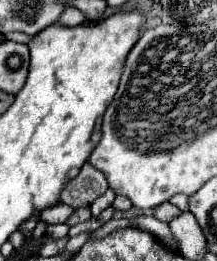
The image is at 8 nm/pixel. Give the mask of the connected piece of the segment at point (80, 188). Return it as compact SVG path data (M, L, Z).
M85 163L81 173L67 183L65 191L61 193L61 201L73 207L89 207L99 195L107 191L107 187L105 175L93 165Z

